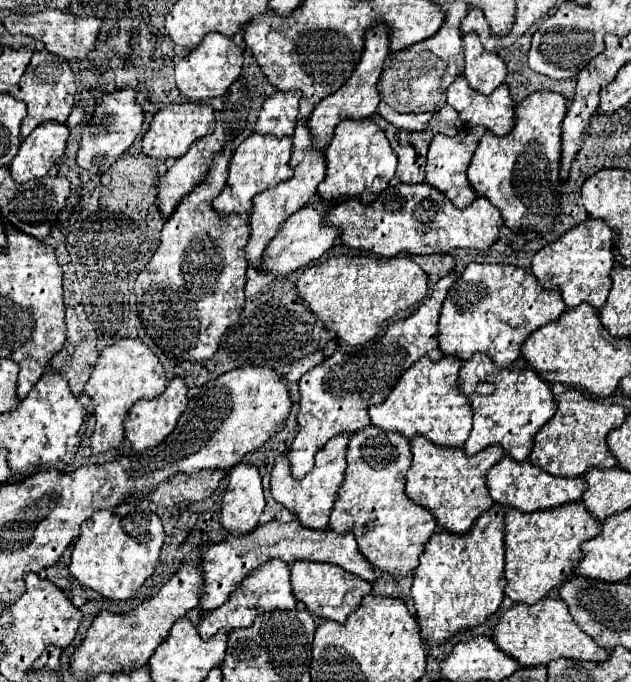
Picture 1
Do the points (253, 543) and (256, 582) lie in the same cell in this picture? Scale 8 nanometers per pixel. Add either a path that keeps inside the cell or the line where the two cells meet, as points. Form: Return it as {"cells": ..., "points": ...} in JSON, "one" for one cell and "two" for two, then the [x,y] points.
{"cells":"two","points":[[201,612],[209,612],[219,608],[227,601],[229,595],[235,591],[247,575],[258,570],[266,562],[281,560],[289,565]]}

